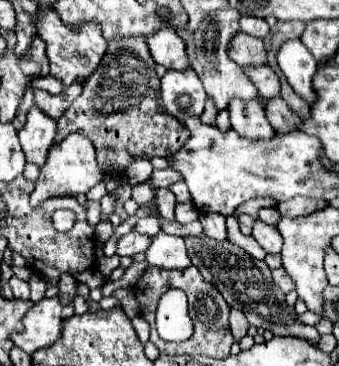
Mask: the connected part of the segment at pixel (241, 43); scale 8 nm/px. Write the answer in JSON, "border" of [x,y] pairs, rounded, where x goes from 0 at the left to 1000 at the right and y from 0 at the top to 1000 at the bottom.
{"border":[[[702,90],[684,107],[684,134],[678,156],[684,167],[696,167],[708,183],[773,183],[785,178],[785,128],[773,107],[755,101],[732,101],[726,90]]]}

